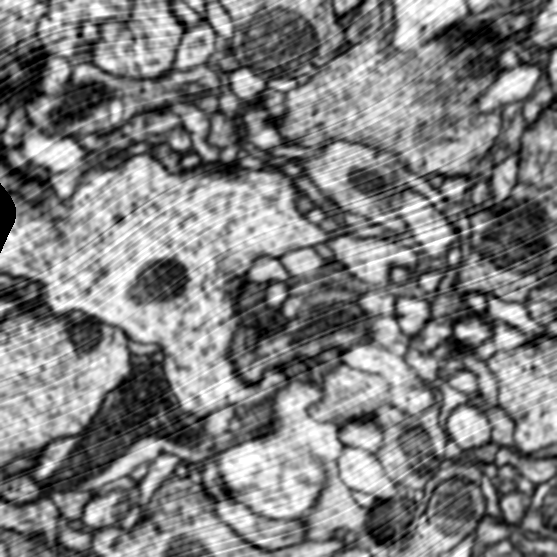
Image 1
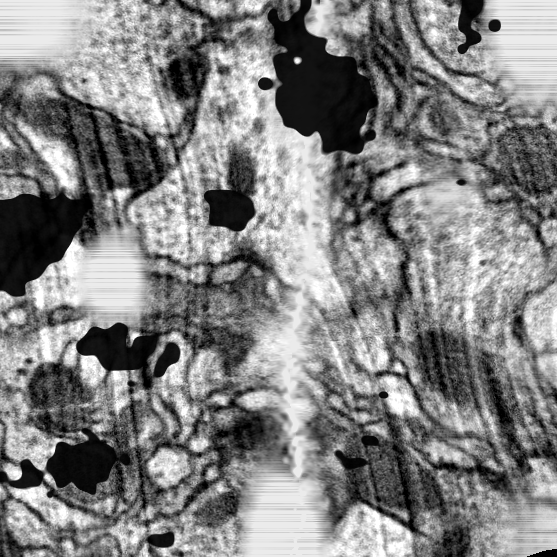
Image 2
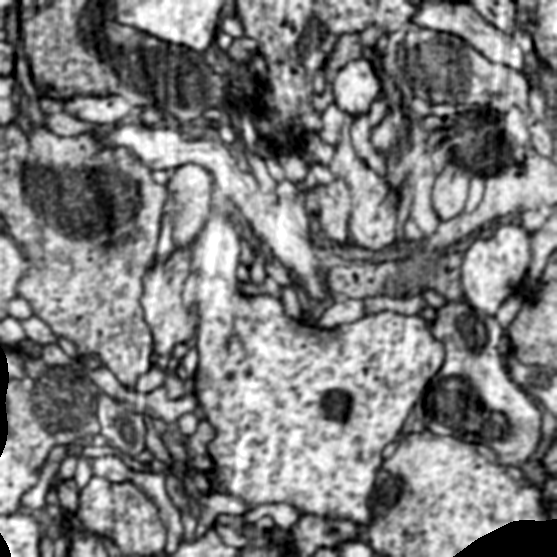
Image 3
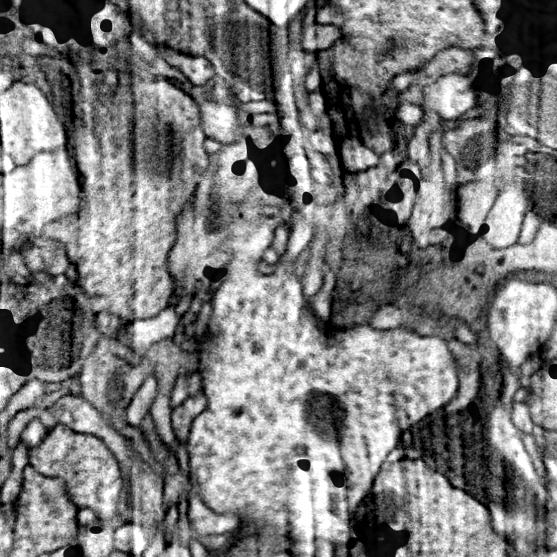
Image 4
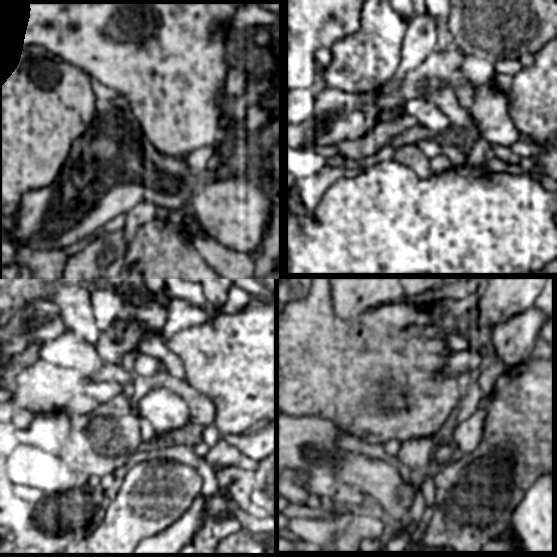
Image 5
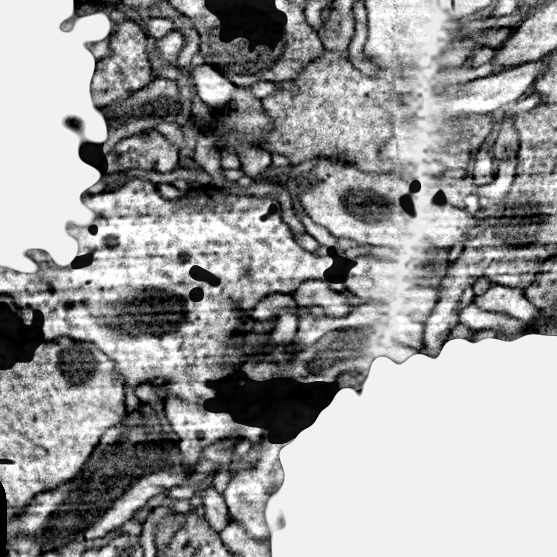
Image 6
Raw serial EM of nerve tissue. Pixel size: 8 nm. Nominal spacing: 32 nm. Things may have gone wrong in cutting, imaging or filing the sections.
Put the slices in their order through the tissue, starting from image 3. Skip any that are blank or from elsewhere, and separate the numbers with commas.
3, 2, 4, 5, 1, 6

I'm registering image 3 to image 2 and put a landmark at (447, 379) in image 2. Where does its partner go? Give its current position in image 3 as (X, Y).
(97, 189)

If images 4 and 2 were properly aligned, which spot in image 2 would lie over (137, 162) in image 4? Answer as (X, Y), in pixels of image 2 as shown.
(461, 348)

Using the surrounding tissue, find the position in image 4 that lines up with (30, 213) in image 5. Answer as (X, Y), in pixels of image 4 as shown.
(518, 532)

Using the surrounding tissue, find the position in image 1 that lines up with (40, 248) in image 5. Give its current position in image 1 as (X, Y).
(65, 487)

